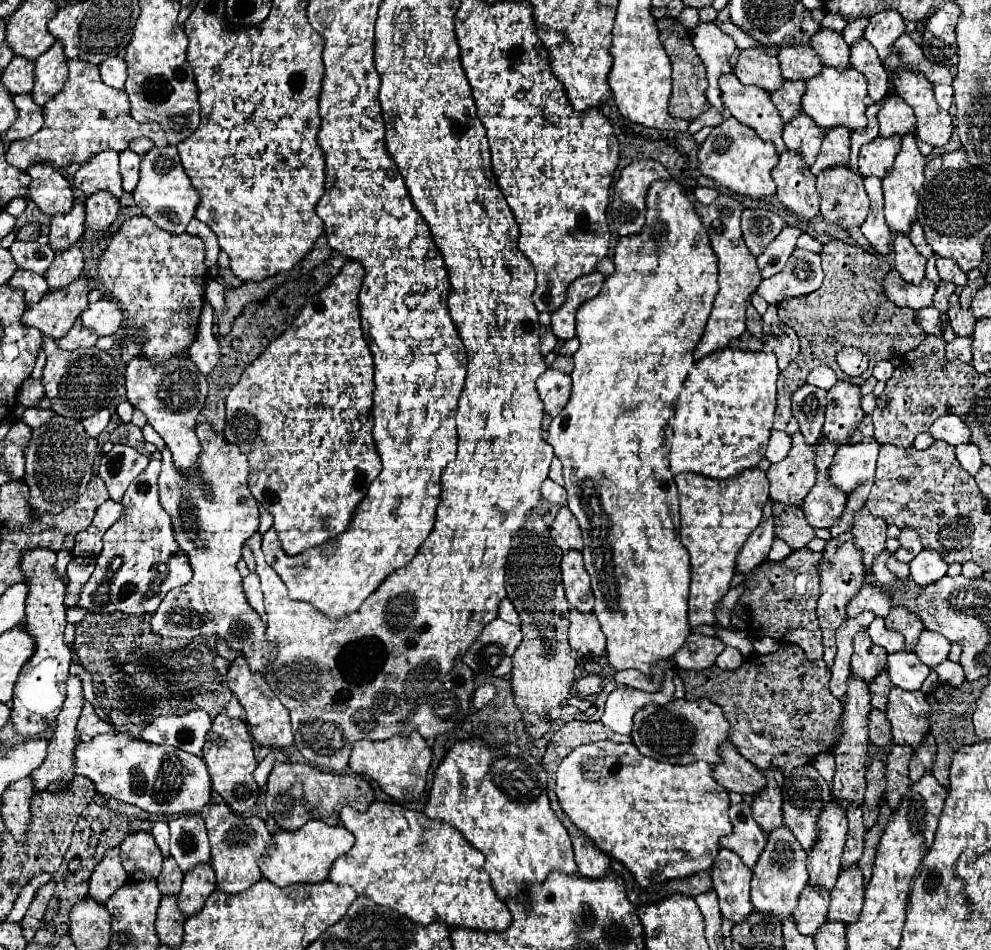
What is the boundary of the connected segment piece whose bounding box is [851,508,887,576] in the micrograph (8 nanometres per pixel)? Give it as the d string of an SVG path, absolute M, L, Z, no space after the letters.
M863 508L857 514L855 526L851 528L853 544L861 550L865 572L869 576L871 576L871 570L873 570L873 562L885 550L885 540L887 540L885 530L887 530L887 524L883 520L871 516L871 512L867 508Z

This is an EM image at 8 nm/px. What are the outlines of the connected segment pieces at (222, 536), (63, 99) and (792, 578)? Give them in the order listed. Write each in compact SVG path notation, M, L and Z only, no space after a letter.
M209 424L197 426L197 438L201 452L195 462L195 472L199 472L195 476L183 476L179 468L171 464L171 452L167 448L161 452L161 506L171 514L175 538L191 558L195 574L189 584L173 588L163 598L151 618L151 630L165 638L195 638L201 634L221 636L227 640L229 648L237 650L247 660L253 672L265 676L279 650L275 648L275 642L267 640L267 626L261 616L247 606L241 574L237 570L243 542L259 528L259 504L247 488L247 458L237 446L215 434Z
M69 60L69 78L65 82L63 92L59 92L51 102L43 106L43 128L23 140L9 144L7 150L7 162L19 170L27 170L33 162L49 162L55 168L65 168L71 162L83 164L91 154L103 152L103 150L127 150L129 142L139 136L147 136L153 140L155 146L165 146L167 138L165 134L157 134L161 128L155 122L139 124L129 114L129 100L125 90L117 90L107 86L101 76L99 68L95 64L83 62L83 60Z
M809 548L791 552L781 562L761 562L747 574L745 592L739 598L751 612L751 632L753 636L771 636L777 642L791 642L805 650L811 662L823 658L823 644L819 634L819 622L815 614L819 598L819 564L821 554Z

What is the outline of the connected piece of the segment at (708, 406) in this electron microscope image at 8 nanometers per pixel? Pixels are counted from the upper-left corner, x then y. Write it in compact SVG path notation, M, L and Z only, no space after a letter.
M717 350L701 358L689 370L685 380L685 394L679 396L671 442L671 472L695 472L717 480L733 478L743 470L757 468L765 458L769 442L779 368L771 352L743 352L743 350Z

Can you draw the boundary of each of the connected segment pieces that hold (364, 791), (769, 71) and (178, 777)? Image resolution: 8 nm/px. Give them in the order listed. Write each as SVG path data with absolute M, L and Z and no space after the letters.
M275 762L265 786L265 806L269 816L275 818L277 828L281 830L297 830L309 820L323 820L329 826L339 824L339 812L345 806L353 806L357 800L357 810L365 812L373 802L373 788L361 776L347 776L347 774L329 774L321 772L309 764L281 764Z
M763 48L741 50L739 62L735 66L735 76L741 84L753 84L767 92L775 92L783 84L777 58L769 56Z
M101 734L87 744L81 742L75 756L75 772L87 776L99 794L139 806L141 810L163 816L199 814L211 802L211 784L205 762L179 748L145 744L127 734Z

